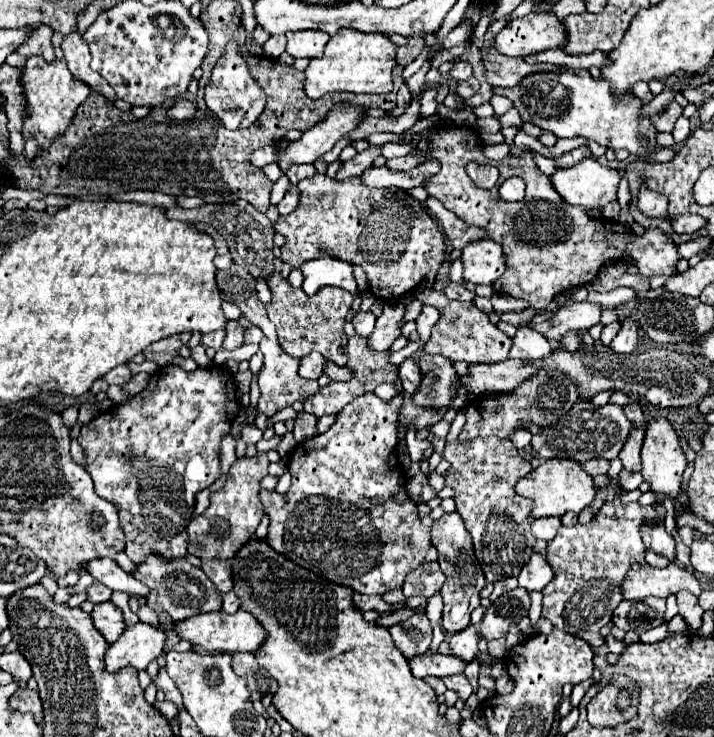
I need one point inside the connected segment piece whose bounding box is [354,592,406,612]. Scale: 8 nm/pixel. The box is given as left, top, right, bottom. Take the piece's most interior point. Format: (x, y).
(364, 603)

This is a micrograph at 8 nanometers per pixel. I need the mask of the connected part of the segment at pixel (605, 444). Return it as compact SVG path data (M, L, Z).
M578 400L566 416L562 416L554 426L542 428L542 434L532 436L532 448L540 454L540 458L572 458L578 462L586 462L592 458L606 458L612 460L618 456L620 448L624 446L624 440L628 438L628 430L632 428L632 422L624 416L622 406L616 404L604 404L596 406L592 402Z

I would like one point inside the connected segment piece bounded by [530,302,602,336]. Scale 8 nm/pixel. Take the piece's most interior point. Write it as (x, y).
(583, 315)

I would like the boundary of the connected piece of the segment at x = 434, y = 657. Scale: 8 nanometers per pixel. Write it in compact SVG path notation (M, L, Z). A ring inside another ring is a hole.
M426 652L424 656L414 656L410 660L410 670L416 678L426 678L426 676L438 676L446 678L458 672L464 672L468 662L460 660L458 656L442 656L442 654L430 654Z

